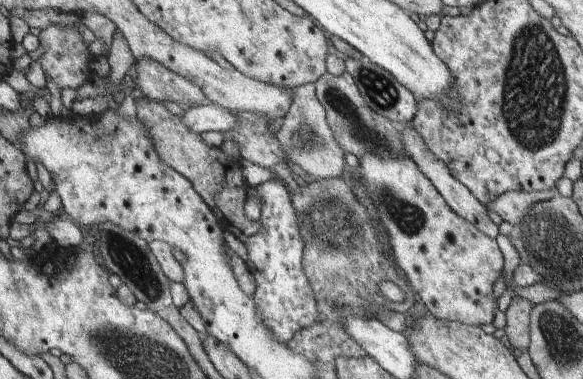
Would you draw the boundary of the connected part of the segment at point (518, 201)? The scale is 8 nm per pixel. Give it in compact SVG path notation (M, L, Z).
M555 185L547 191L507 191L485 207L488 211L496 212L504 222L514 226L521 223L523 215L531 209L531 205L550 200L557 194Z

